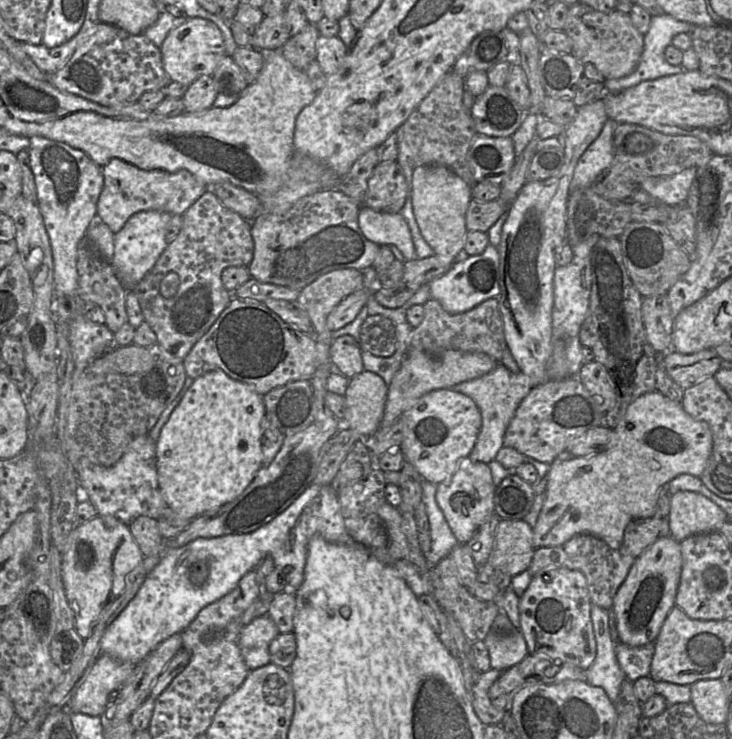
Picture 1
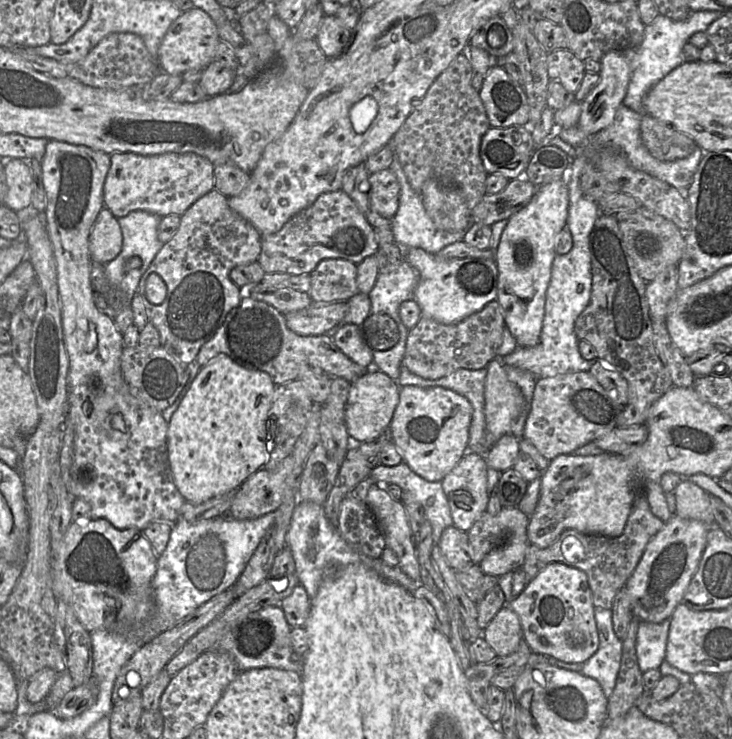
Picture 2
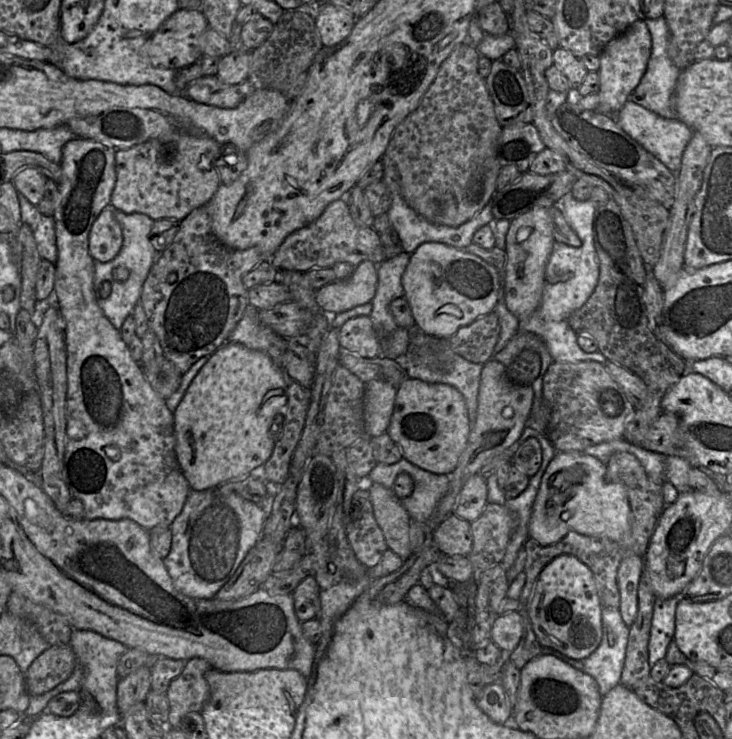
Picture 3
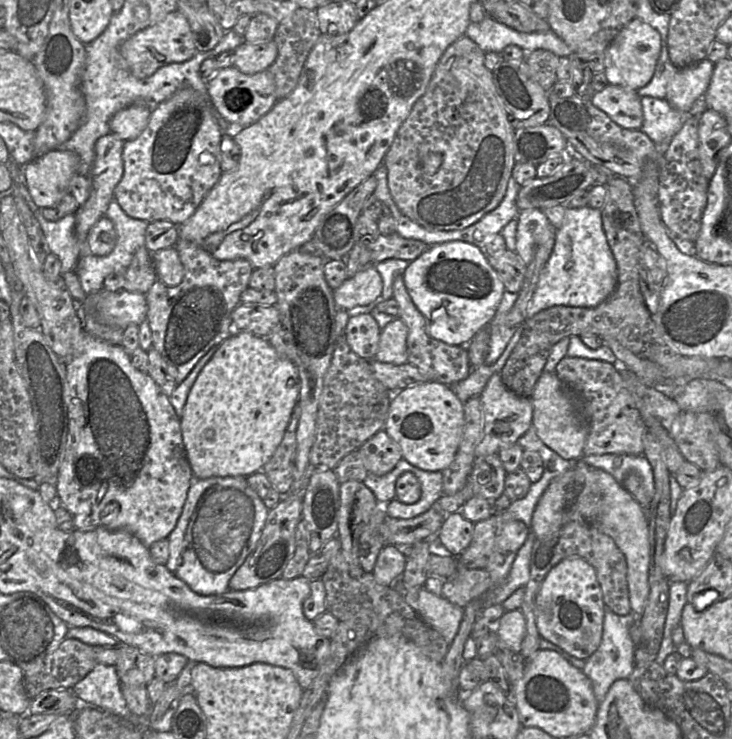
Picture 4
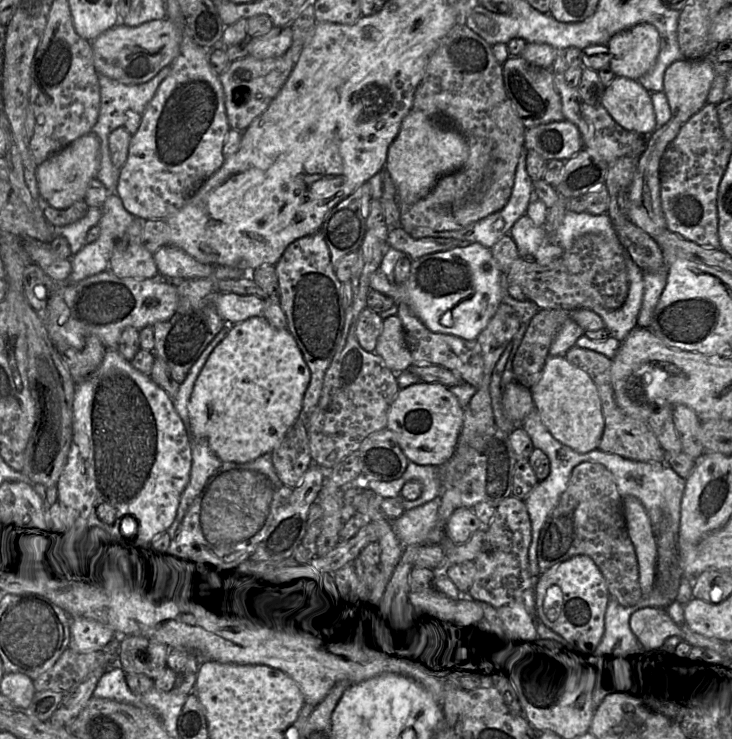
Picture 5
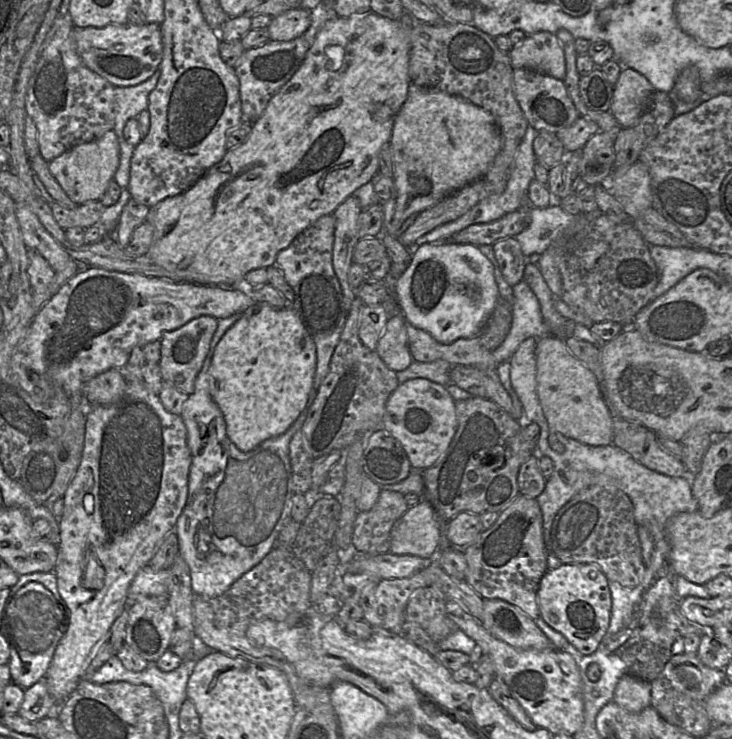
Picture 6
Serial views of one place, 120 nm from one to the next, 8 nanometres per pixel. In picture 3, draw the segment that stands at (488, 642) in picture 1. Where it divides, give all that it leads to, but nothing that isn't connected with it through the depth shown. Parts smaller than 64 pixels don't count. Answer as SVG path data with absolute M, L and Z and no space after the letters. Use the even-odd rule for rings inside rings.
M518 612L498 615L492 621L491 641L509 654L518 646L523 634L523 618Z

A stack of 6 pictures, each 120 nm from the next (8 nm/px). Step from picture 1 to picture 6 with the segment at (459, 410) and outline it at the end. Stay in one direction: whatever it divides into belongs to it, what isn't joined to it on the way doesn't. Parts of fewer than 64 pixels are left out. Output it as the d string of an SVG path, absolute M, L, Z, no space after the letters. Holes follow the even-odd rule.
M428 379L400 383L387 400L383 428L400 442L413 469L432 467L448 449L457 425L455 400L445 386Z

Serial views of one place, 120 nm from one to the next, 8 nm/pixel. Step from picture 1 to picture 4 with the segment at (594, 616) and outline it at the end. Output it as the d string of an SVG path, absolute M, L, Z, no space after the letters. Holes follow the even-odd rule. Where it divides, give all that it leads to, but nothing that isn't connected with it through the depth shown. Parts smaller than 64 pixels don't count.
M606 607L603 622L602 641L597 651L585 660L584 674L591 680L595 697L599 704L604 700L612 684L619 679L629 679L633 673L635 644L630 636L630 627L640 616L631 612L620 616Z

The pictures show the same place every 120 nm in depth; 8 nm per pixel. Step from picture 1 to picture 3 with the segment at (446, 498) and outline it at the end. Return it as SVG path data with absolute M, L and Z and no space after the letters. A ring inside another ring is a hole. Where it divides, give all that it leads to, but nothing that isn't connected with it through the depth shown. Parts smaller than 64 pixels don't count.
M481 473L471 476L462 487L453 513L470 523L482 514L488 503L487 481Z

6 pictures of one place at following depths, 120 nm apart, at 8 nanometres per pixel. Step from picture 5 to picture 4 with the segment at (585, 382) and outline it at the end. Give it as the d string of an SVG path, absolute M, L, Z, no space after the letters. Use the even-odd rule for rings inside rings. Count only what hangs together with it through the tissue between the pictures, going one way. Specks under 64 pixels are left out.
M543 372L533 390L533 421L540 439L559 456L566 460L583 457L588 436L588 424L576 397L567 389L555 372Z

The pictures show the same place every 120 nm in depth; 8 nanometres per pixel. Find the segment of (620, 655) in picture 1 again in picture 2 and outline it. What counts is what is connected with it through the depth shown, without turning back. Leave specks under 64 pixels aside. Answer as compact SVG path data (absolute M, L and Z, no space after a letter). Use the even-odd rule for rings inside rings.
M670 619L661 623L641 622L636 638L636 655L642 673L659 669L665 659Z

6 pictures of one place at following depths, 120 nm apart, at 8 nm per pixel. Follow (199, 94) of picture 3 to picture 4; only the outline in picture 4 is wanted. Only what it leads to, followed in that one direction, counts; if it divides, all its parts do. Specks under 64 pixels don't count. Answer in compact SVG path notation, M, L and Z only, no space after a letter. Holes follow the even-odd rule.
M230 66L218 70L206 82L207 97L225 127L230 128L230 132L255 123L277 102L274 78L268 69L248 75Z

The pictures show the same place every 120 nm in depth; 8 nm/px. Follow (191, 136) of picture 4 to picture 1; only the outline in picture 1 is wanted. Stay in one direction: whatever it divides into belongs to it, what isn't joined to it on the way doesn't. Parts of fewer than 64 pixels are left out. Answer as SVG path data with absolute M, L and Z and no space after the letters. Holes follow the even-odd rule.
M118 158L102 167L103 188L100 193L96 217L106 224L113 234L118 233L127 220L142 211L159 211L182 215L195 203L208 187L187 170L169 173L163 170L142 170Z

